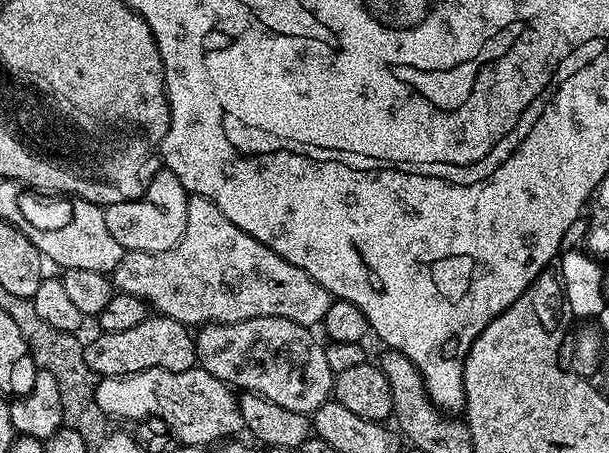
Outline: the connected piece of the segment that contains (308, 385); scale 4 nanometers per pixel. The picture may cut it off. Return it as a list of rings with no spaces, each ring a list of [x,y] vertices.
[[[264,316],[233,324],[202,325],[194,340],[198,365],[213,377],[219,378],[234,389],[258,393],[261,397],[269,398],[271,402],[286,407],[287,410],[308,415],[325,400],[330,399],[335,375],[327,363],[326,347],[323,344],[320,345],[313,334],[312,329],[305,328],[297,322],[291,322],[290,319]]]

